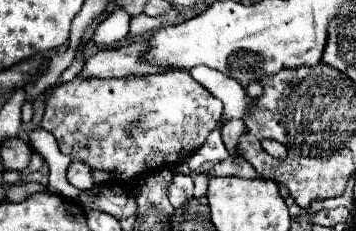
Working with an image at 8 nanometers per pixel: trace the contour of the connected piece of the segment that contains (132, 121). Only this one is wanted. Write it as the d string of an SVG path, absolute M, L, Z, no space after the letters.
M163 72L151 76L127 76L127 78L73 78L65 84L55 84L47 90L45 116L40 126L55 134L59 150L71 156L73 162L87 162L91 168L111 172L111 180L121 186L131 186L137 178L143 178L161 168L173 166L185 160L197 148L203 146L207 134L217 126L223 104L211 96L199 82L187 72Z

